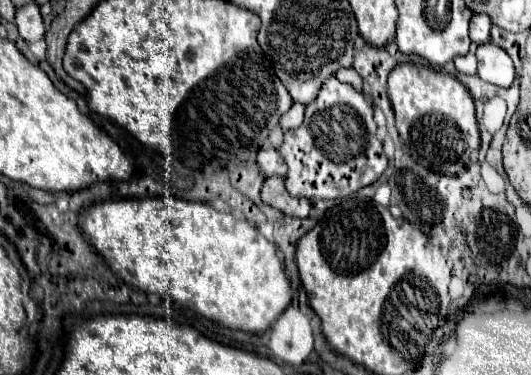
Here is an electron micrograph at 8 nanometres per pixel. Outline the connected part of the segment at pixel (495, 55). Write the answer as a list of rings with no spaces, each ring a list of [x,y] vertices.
[[[485,42],[483,46],[477,46],[477,60],[479,60],[477,74],[485,82],[491,82],[501,88],[509,88],[513,84],[515,66],[503,48],[499,48],[491,42]]]

